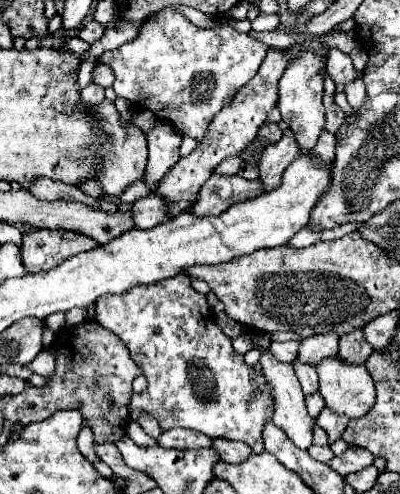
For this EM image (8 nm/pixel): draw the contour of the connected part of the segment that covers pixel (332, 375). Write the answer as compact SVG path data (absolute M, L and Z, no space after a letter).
M329 357L317 365L317 373L319 373L319 393L325 399L325 405L333 413L345 415L349 419L359 419L373 409L375 385L365 365L347 365L347 363L341 363L337 357Z

